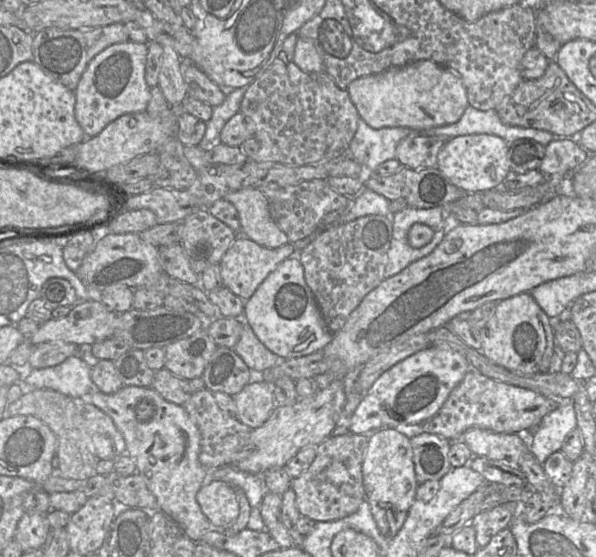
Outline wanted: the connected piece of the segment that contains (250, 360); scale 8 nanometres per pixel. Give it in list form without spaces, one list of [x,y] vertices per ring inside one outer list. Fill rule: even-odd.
[[[244,320],[240,338],[232,349],[252,372],[262,372],[270,369],[282,360],[257,338],[250,325]]]

